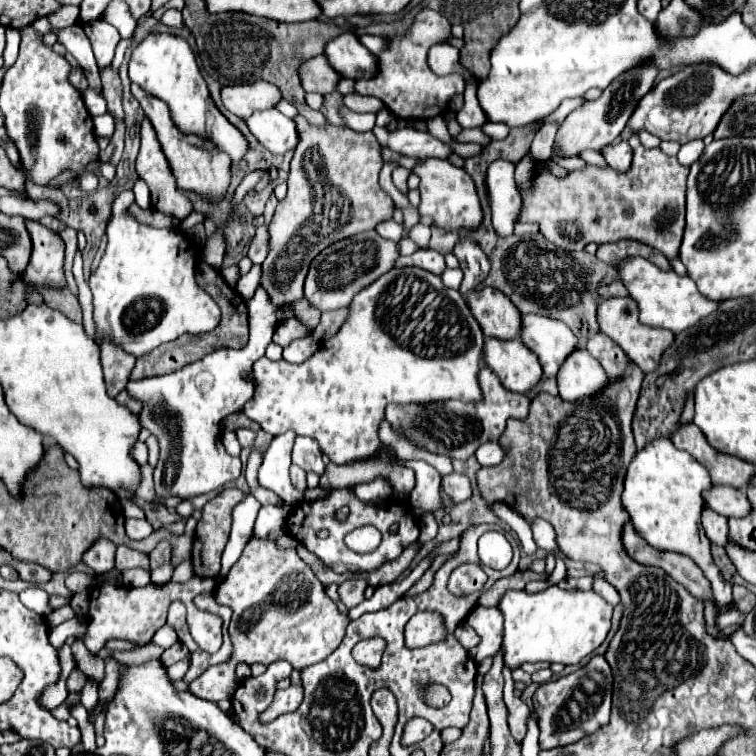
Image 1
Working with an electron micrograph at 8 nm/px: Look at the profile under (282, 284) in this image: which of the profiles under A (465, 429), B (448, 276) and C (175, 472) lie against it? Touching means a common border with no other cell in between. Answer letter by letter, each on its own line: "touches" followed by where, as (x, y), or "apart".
A: apart
B: apart
C: touches (269, 295)

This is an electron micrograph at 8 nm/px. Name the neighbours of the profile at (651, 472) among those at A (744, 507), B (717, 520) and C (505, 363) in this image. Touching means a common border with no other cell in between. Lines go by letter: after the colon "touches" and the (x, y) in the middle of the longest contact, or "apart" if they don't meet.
A: touches (704, 493)
B: touches (703, 527)
C: apart

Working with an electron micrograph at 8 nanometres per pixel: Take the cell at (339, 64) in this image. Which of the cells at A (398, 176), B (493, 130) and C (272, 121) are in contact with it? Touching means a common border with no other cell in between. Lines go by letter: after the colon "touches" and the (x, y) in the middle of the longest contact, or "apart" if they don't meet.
A: apart
B: apart
C: apart

